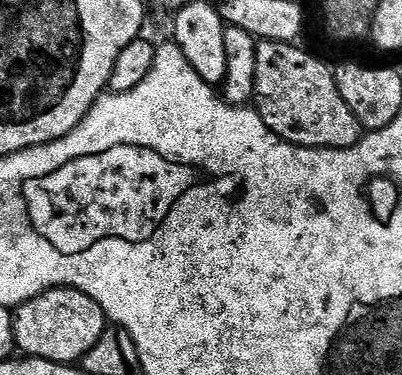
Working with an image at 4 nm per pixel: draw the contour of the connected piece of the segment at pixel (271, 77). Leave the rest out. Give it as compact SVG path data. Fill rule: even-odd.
M258 41L255 111L273 134L290 144L302 148L352 148L363 139L365 130L353 110L345 106L332 65L299 46L295 42Z

